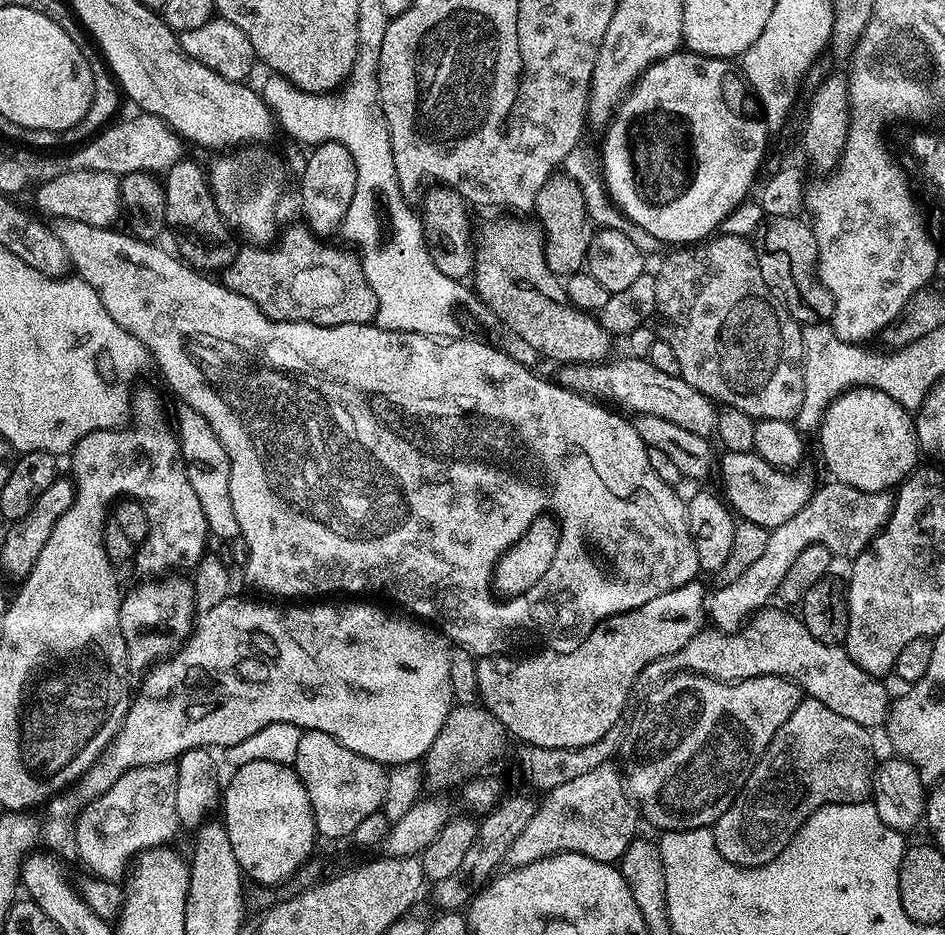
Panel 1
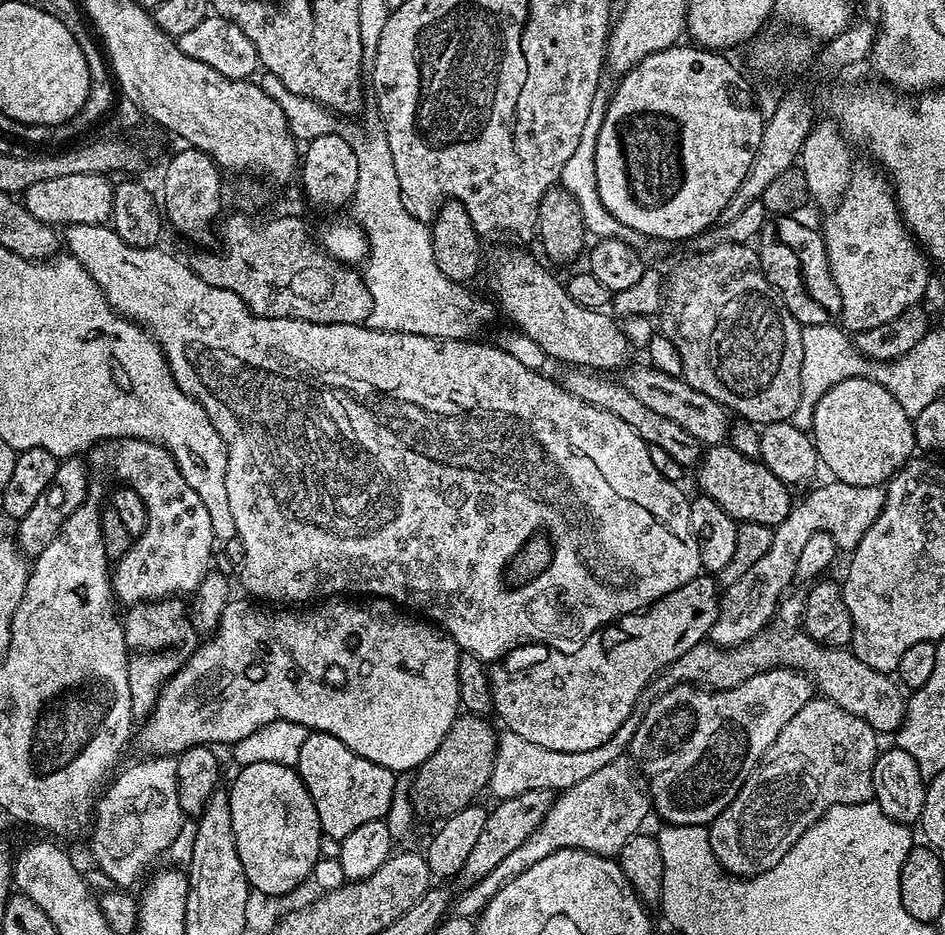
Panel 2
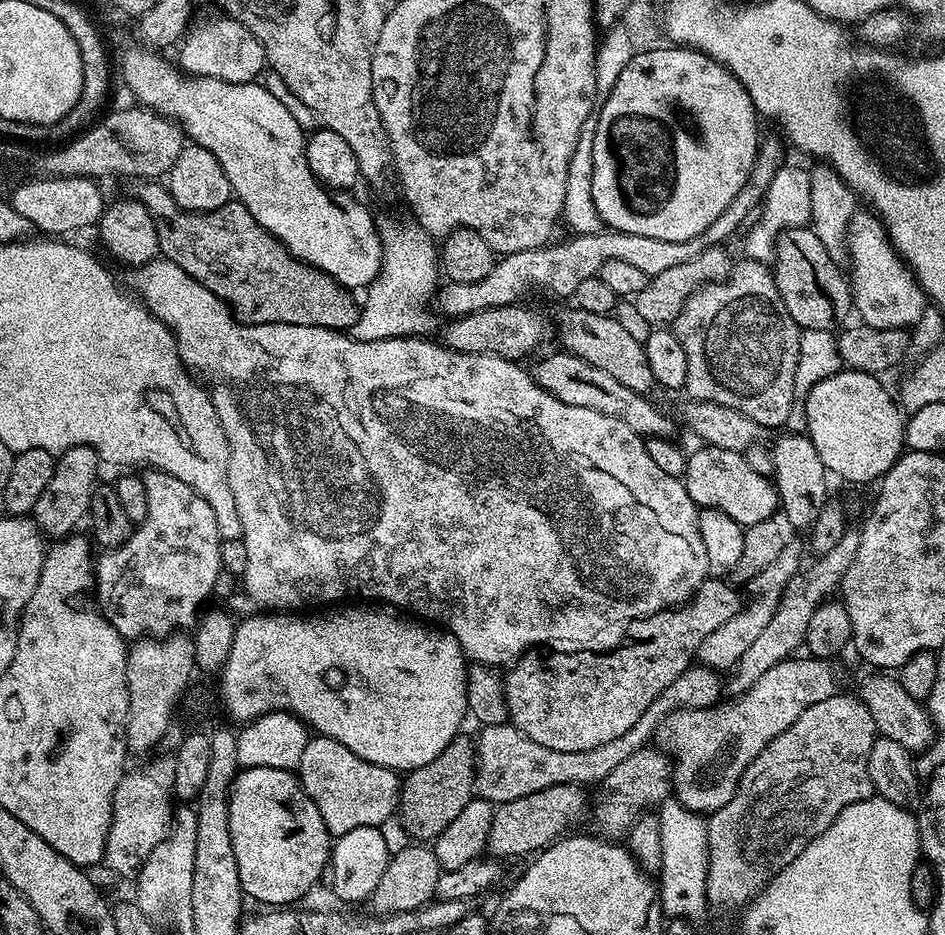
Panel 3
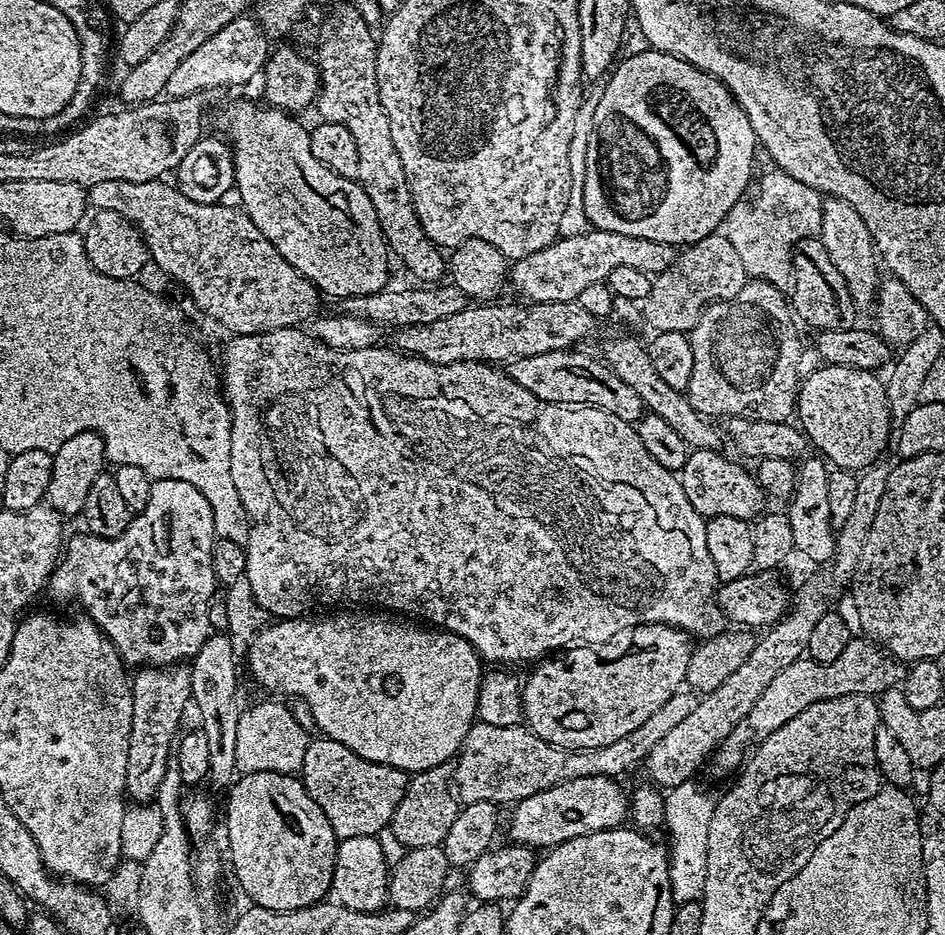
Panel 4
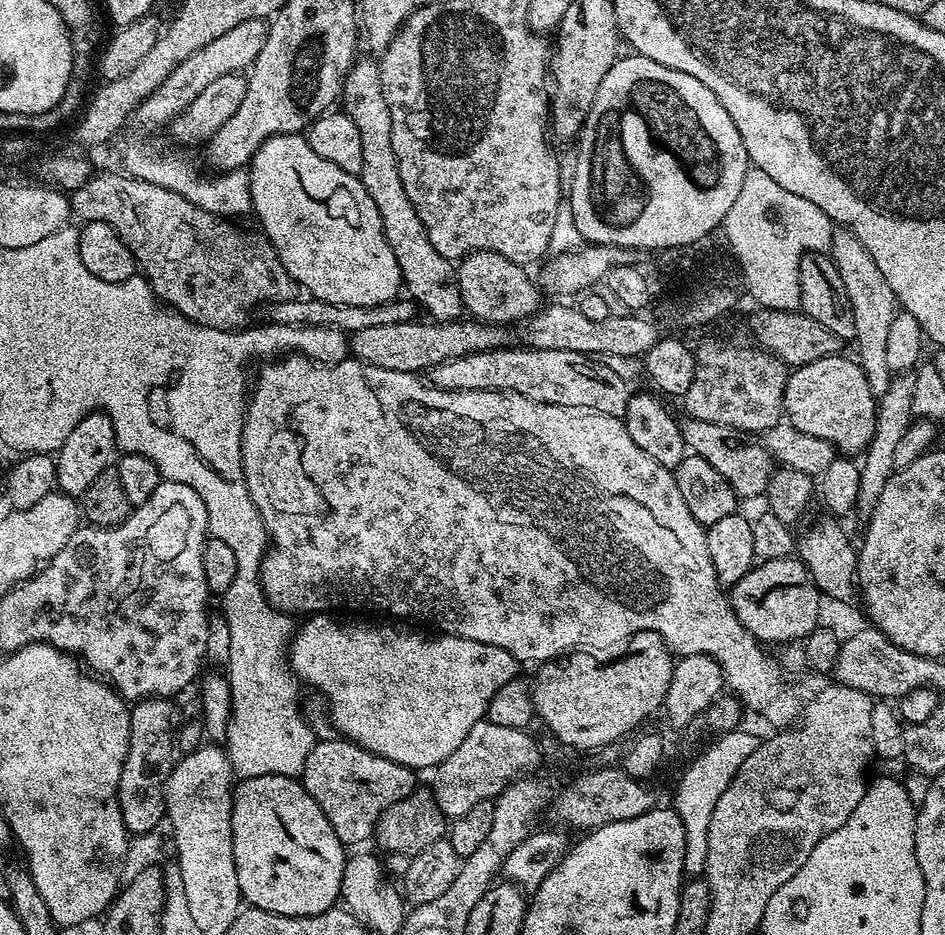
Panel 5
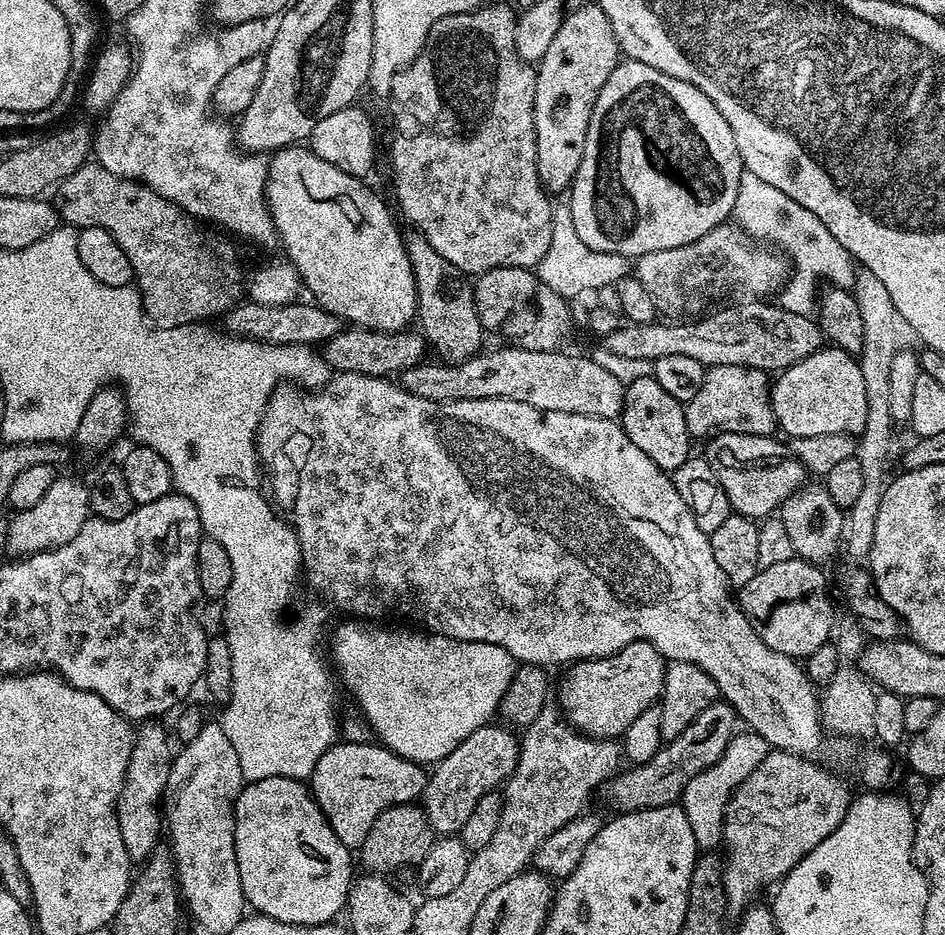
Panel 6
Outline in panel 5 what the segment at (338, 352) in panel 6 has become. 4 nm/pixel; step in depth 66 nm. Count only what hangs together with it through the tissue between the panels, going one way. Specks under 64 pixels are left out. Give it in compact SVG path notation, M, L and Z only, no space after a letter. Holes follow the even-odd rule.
M461 318L449 322L427 322L419 324L419 319L398 322L396 325L370 326L369 329L351 333L350 352L357 360L366 364L382 366L386 370L402 370L403 372L419 373L420 368L431 370L447 360L457 360L459 356L470 356L475 352L490 352L496 348L507 348L513 343L511 327L502 324L485 324L475 318Z

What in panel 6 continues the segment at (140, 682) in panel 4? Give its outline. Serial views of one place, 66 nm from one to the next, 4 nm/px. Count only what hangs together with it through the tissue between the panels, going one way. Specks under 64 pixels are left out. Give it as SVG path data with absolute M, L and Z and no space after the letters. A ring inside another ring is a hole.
M156 720L145 721L139 725L133 739L130 762L127 764L126 778L119 791L116 813L118 828L121 831L127 854L136 862L151 856L159 843L160 826L162 830L162 808L164 790L172 761L172 750L168 744L165 730Z

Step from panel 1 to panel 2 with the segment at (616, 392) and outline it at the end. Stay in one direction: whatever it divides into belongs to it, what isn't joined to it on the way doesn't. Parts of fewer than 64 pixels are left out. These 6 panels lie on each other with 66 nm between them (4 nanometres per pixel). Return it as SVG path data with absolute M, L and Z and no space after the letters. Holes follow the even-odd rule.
M651 366L643 367L629 367L622 378L623 388L628 390L634 398L638 398L638 402L643 402L645 406L650 406L650 410L670 418L670 422L678 422L678 426L682 426L682 430L686 430L686 434L693 436L701 446L715 446L729 439L728 409L714 402L714 398L694 390L694 386L690 386L679 376L671 376Z

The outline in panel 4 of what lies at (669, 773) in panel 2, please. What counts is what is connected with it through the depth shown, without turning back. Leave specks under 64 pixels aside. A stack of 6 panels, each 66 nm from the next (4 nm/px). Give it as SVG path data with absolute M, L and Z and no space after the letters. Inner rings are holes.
M854 636L833 662L822 663L807 656L800 657L766 686L753 709L716 748L714 761L720 768L739 769L750 746L774 734L774 730L790 722L790 718L802 714L806 706L814 706L814 702L822 702L826 698L883 695L889 689L899 687L906 672L907 667L901 661L888 656L879 645L862 636Z

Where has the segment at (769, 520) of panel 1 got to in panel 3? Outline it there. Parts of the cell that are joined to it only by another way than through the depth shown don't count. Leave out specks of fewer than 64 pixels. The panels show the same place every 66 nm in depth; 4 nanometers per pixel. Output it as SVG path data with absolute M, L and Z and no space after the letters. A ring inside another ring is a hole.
M700 446L696 453L688 456L682 479L686 494L690 494L697 508L722 510L722 514L730 514L734 522L745 528L777 515L780 508L780 493L776 491L775 483L769 477L750 470L742 452Z

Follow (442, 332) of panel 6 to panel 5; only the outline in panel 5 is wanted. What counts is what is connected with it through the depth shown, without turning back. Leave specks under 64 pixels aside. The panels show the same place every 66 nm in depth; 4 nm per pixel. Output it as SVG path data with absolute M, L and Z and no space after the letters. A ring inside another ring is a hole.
M357 59L344 80L339 103L342 111L358 126L358 135L362 138L362 170L360 181L366 186L366 194L374 198L374 206L378 206L378 218L382 218L382 230L386 234L386 242L390 242L390 250L394 250L394 258L398 258L398 270L407 295L421 309L429 312L436 322L449 322L461 319L464 303L460 297L460 287L456 278L453 261L448 260L438 250L434 250L430 242L430 234L426 234L426 226L422 226L422 218L410 206L410 198L406 198L406 186L402 186L402 174L398 174L398 158L392 145L392 127L390 126L390 106L386 106L386 98L382 94L380 69L377 61Z

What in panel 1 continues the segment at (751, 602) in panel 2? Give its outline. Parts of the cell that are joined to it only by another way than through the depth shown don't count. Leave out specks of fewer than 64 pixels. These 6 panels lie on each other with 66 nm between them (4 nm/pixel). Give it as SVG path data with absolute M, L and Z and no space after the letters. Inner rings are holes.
M831 483L821 488L819 485L813 491L810 502L806 502L806 506L802 506L790 522L782 522L782 526L769 531L766 550L762 550L761 556L743 574L738 574L730 586L716 588L713 596L711 593L707 597L706 612L715 627L724 632L739 631L749 617L771 601L768 600L771 596L773 599L777 595L786 570L790 570L790 562L794 562L806 546L821 544L832 551L833 557L855 558L884 529L894 503L891 491L867 492L849 484Z

